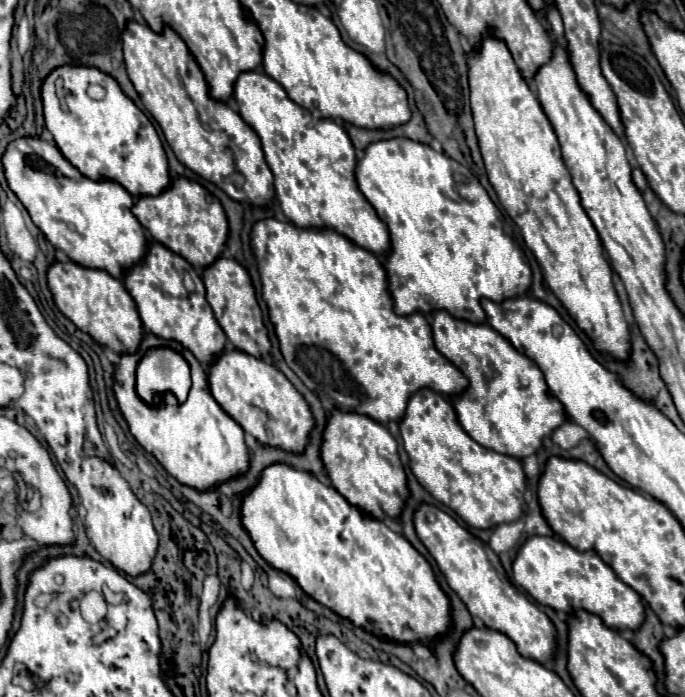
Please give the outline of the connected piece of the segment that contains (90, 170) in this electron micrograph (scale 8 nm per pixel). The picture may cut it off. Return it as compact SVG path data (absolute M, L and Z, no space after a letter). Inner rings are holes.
M64 64L64 68L54 68L44 78L40 92L44 124L52 132L62 156L78 168L80 174L92 180L114 180L132 196L158 196L170 184L166 154L156 128L146 114L124 96L112 76L98 68Z

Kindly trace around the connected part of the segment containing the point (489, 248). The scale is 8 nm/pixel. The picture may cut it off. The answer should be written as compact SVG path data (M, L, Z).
M390 138L368 144L362 158L356 162L354 174L360 192L390 230L390 252L384 262L384 270L396 314L428 314L434 308L446 308L454 318L484 322L486 314L480 306L482 298L504 302L508 298L528 294L532 280L528 260L520 246L506 236L502 212L466 166L444 152L436 152L428 144L410 138Z

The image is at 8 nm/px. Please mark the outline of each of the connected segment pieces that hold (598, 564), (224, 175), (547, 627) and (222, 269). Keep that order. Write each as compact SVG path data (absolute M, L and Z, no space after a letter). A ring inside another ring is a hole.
M530 536L522 546L520 552L516 554L514 562L512 562L512 576L514 582L526 590L538 604L550 606L554 610L572 614L574 610L586 610L590 614L596 614L602 618L602 622L610 628L630 628L636 630L642 620L644 620L644 606L642 606L642 598L630 588L626 586L616 574L614 570L604 564L600 560L600 556L596 556L594 552L580 552L576 548L572 548L570 544L566 544L562 538L556 536Z
M130 20L122 32L124 64L144 108L160 124L176 158L198 176L214 182L230 198L266 206L274 198L272 170L264 160L260 138L226 102L210 96L208 82L184 40L164 26L160 34Z
M422 502L414 512L412 520L418 538L434 556L448 586L468 606L468 612L480 618L484 626L504 632L516 644L522 656L528 656L536 662L550 660L554 654L554 634L556 634L550 618L508 580L494 550L490 548L488 552L480 538L472 536L450 514L446 514L442 508L434 504Z
M220 256L208 268L204 268L202 280L206 286L206 300L208 300L210 308L214 310L214 316L216 316L218 324L222 326L228 342L236 350L248 352L256 358L268 356L270 340L268 340L266 326L262 322L262 310L258 306L256 292L254 292L254 286L252 286L248 272L236 260Z

